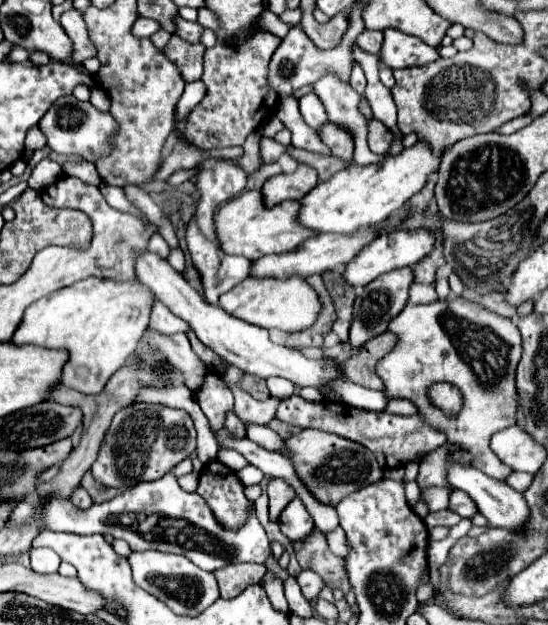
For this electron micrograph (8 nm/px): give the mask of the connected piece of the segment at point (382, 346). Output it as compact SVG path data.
M382 333L372 337L370 341L366 341L358 353L354 353L350 359L338 363L338 367L342 369L342 375L362 387L368 389L378 389L382 391L384 385L382 381L374 375L374 365L380 357L384 357L396 343L396 337L392 333Z

